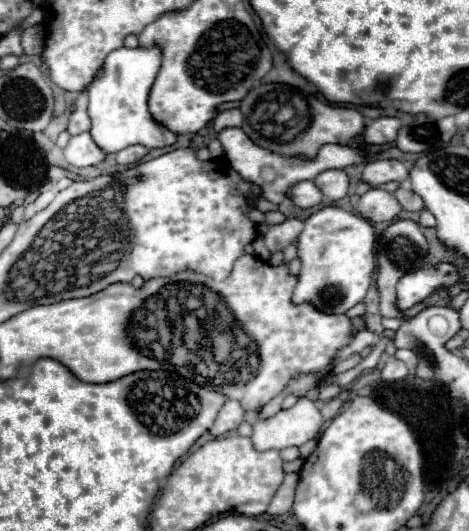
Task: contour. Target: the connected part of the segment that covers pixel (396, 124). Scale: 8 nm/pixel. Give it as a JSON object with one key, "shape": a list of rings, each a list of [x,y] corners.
{"shape":[[[380,117],[364,129],[364,139],[370,145],[386,145],[396,141],[400,127],[402,127],[402,121],[398,117]]]}

